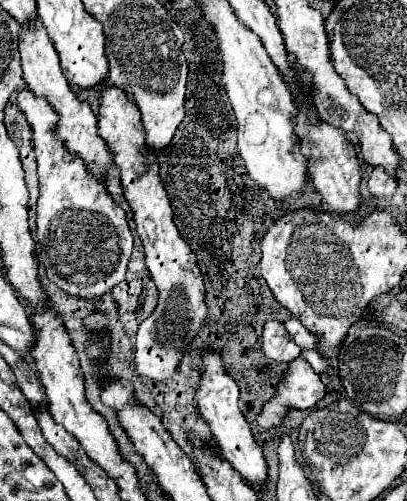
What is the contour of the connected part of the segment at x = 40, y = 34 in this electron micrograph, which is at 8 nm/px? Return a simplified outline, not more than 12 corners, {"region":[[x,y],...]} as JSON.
{"region":[[41,22],[21,26],[27,88],[59,114],[57,138],[105,184],[113,152],[69,86]]}

